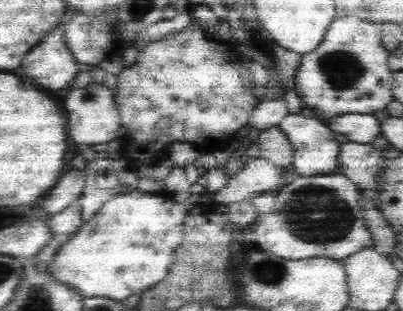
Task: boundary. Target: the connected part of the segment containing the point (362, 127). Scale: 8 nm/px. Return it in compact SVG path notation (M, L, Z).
M345 113L331 117L329 121L323 118L322 123L349 142L371 144L381 136L381 122L369 113Z

